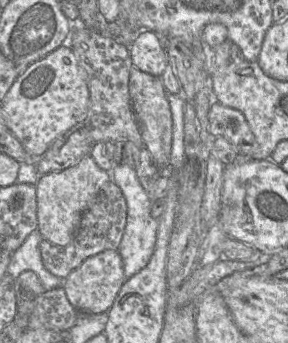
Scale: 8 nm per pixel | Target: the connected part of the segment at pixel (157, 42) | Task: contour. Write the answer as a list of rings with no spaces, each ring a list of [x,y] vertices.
[[[150,30],[139,32],[130,46],[133,66],[153,76],[161,77],[168,64],[163,38]]]

